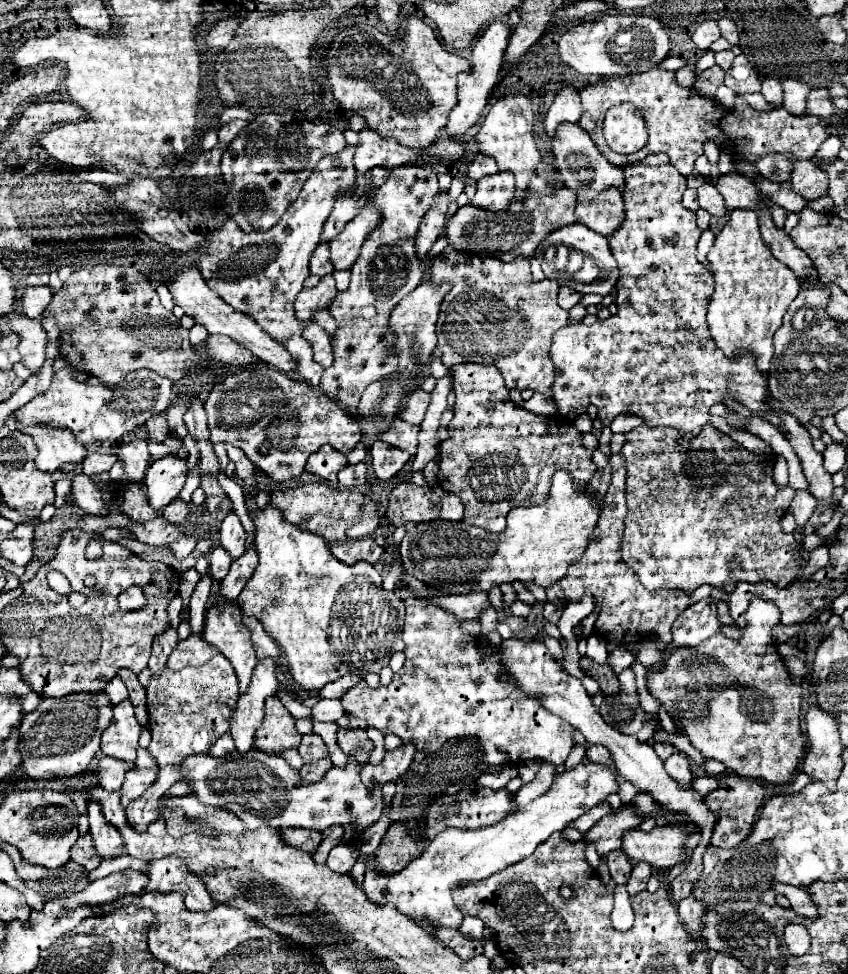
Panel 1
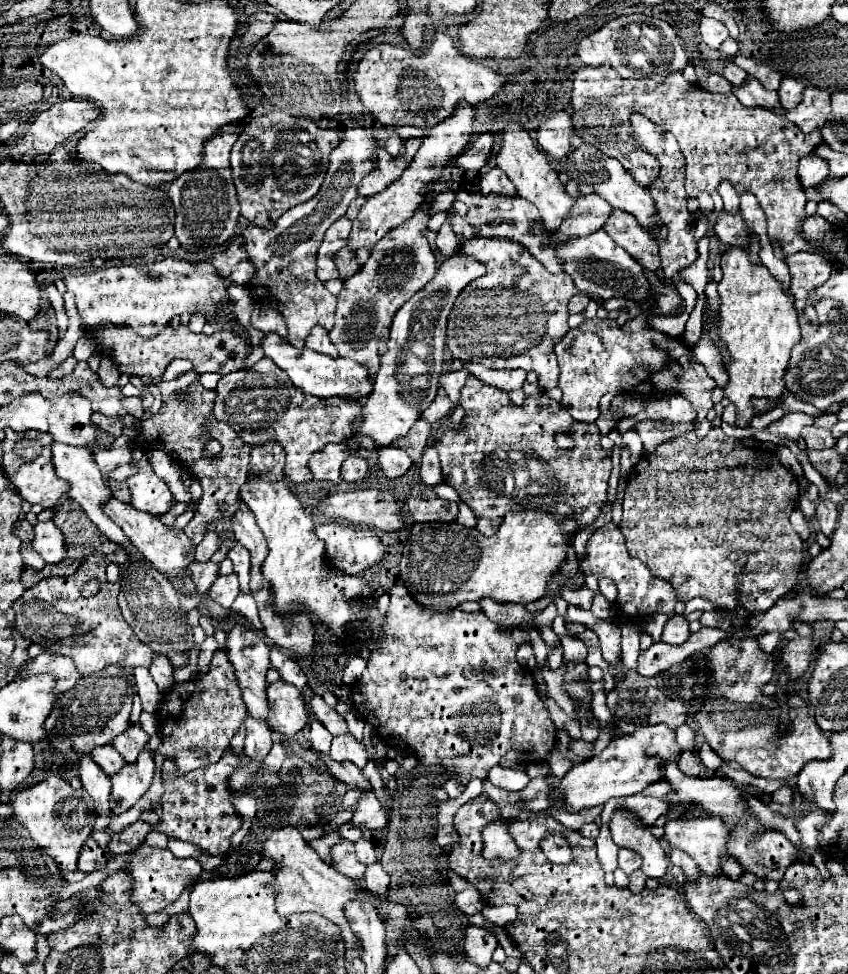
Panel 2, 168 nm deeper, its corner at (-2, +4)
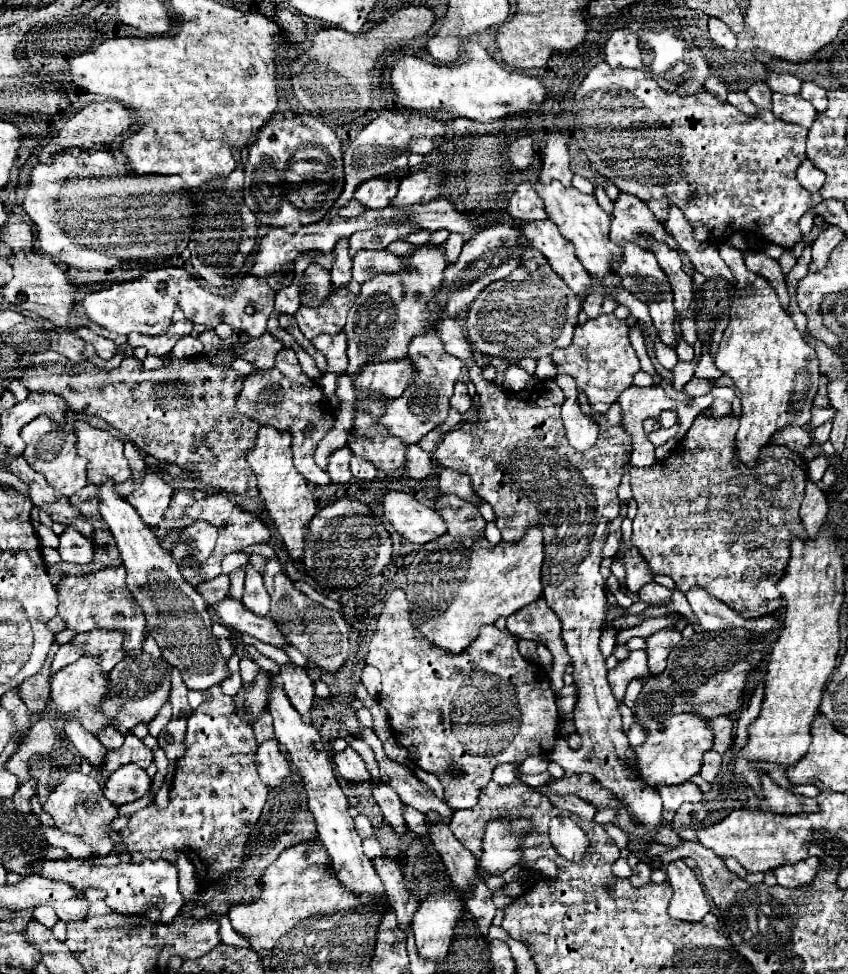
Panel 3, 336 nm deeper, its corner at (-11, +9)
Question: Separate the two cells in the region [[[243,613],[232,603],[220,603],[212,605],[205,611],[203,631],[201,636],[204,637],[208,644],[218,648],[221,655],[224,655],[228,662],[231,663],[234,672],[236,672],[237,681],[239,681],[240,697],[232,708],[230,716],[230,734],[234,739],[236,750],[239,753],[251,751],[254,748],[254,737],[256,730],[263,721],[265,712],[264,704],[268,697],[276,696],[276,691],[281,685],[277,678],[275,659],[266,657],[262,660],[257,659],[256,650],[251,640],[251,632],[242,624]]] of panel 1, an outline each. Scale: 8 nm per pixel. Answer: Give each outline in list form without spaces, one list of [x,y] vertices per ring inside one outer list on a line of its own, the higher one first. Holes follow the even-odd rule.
[[[226,602],[220,603],[220,605],[212,605],[210,609],[205,611],[203,631],[201,633],[204,640],[208,641],[208,644],[216,646],[220,654],[224,655],[228,662],[231,663],[234,672],[236,672],[237,681],[239,681],[240,694],[246,693],[254,667],[259,662],[251,640],[251,632],[242,624],[242,616],[243,613],[232,603]]]
[[[266,657],[259,660],[246,693],[240,695],[230,716],[229,733],[234,739],[237,752],[244,753],[254,748],[256,730],[265,715],[264,704],[268,697],[276,696],[280,685],[275,659]]]

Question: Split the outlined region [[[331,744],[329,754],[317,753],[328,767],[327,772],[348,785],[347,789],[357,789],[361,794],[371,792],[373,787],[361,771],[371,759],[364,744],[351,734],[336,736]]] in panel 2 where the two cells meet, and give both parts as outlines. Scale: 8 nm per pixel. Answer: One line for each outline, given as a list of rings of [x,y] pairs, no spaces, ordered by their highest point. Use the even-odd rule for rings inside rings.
[[[351,734],[333,738],[329,757],[338,763],[349,762],[362,770],[371,759],[363,743],[359,743]]]
[[[317,753],[317,758],[324,761],[326,764],[327,772],[329,772],[332,777],[336,780],[345,783],[347,789],[357,789],[357,791],[363,793],[371,792],[373,787],[370,785],[370,781],[366,779],[364,773],[362,773],[359,767],[356,767],[353,763],[343,762],[338,763],[329,757],[327,753]]]

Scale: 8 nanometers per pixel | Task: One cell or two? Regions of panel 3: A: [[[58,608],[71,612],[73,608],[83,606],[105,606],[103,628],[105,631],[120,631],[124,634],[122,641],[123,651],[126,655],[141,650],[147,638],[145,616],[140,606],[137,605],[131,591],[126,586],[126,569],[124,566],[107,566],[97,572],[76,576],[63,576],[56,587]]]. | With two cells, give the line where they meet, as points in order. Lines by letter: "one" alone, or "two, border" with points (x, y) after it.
A: one

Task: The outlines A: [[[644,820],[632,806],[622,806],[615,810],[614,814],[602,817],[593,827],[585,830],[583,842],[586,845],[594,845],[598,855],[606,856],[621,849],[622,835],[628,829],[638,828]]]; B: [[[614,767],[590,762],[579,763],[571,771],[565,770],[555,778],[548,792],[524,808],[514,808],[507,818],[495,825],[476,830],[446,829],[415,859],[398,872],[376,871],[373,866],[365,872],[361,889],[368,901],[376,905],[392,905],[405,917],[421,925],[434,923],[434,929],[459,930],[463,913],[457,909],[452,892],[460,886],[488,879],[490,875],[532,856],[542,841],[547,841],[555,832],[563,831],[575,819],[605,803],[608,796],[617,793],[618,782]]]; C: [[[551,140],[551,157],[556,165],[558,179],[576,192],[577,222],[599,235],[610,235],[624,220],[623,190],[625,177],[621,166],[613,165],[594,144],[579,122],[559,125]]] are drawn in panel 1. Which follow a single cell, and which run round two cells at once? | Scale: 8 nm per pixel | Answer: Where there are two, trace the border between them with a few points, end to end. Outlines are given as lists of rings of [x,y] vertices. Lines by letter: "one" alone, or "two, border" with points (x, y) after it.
A: one
B: one
C: two, border (575, 190), (582, 187), (588, 187), (596, 191), (606, 187), (617, 187), (620, 190)

